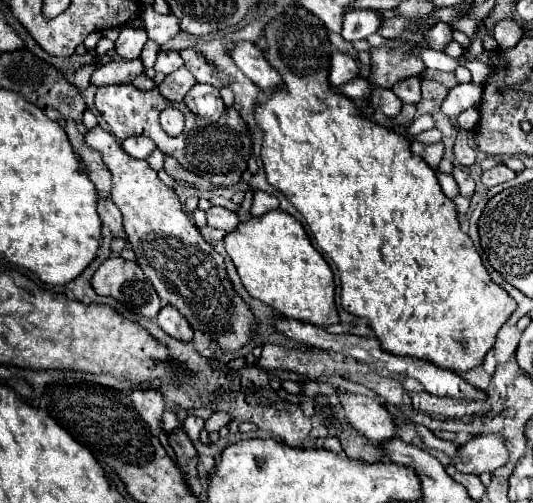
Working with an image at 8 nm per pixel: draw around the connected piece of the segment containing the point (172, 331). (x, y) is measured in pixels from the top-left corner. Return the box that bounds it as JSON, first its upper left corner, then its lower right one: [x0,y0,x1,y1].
[156,307,194,341]

